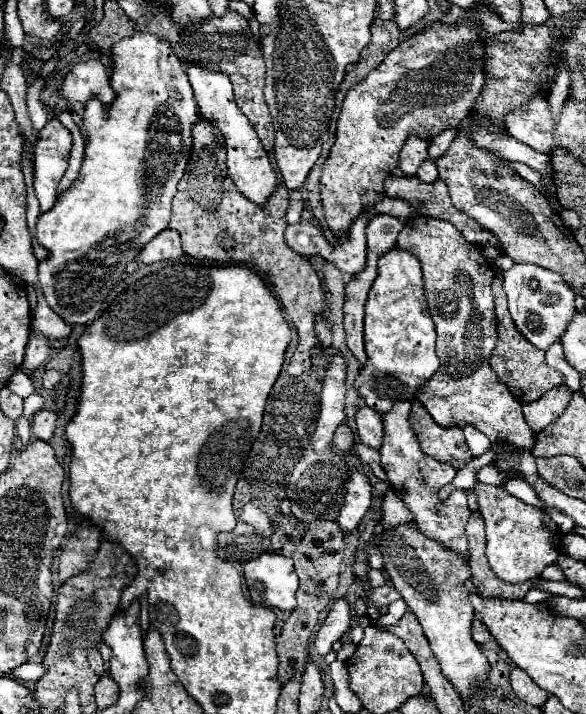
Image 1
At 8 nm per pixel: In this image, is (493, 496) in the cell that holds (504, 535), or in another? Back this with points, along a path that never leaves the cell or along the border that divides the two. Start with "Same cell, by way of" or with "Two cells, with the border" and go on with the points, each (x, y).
Same cell, by way of (493, 531)

